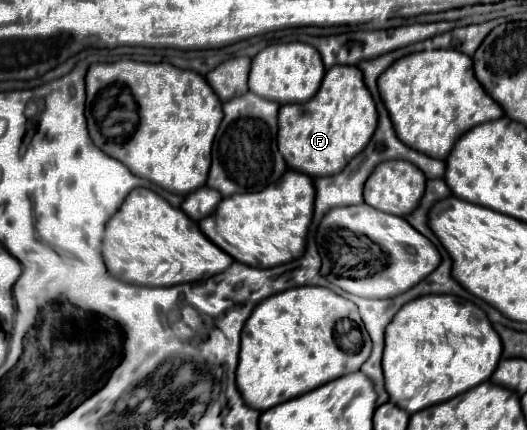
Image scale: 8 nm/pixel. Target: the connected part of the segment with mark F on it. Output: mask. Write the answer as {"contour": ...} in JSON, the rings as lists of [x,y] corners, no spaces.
{"contour":[[[336,66],[326,72],[322,86],[312,100],[304,102],[304,104],[284,104],[280,108],[278,126],[280,126],[278,128],[278,146],[280,146],[280,152],[284,154],[288,168],[306,172],[312,178],[320,178],[320,176],[332,176],[336,172],[342,172],[344,166],[368,146],[368,142],[372,140],[376,126],[378,126],[378,110],[376,110],[370,90],[364,86],[360,68]]]}

